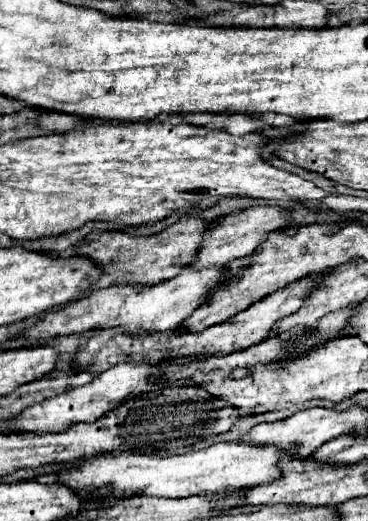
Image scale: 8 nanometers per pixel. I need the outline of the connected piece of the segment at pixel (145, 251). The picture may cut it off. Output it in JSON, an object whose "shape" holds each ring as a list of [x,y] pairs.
{"shape":[[[183,215],[161,233],[147,235],[147,237],[137,237],[125,231],[93,231],[83,239],[83,245],[75,249],[75,255],[87,257],[99,263],[103,271],[111,275],[115,285],[119,283],[155,285],[159,281],[175,277],[179,273],[179,267],[191,265],[195,261],[195,255],[199,255],[199,243],[211,227],[213,225],[201,217]]]}

